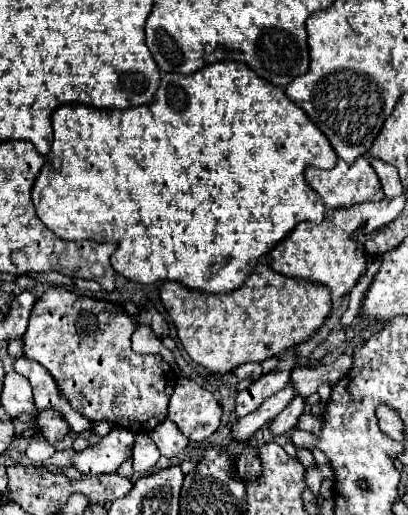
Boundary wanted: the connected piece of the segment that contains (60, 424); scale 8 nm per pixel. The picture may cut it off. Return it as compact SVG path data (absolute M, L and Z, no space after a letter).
M43 410L37 414L35 418L37 426L39 426L39 432L41 436L47 440L47 442L57 442L61 440L67 432L69 432L69 426L67 422L61 418L59 412L53 412L53 410Z

